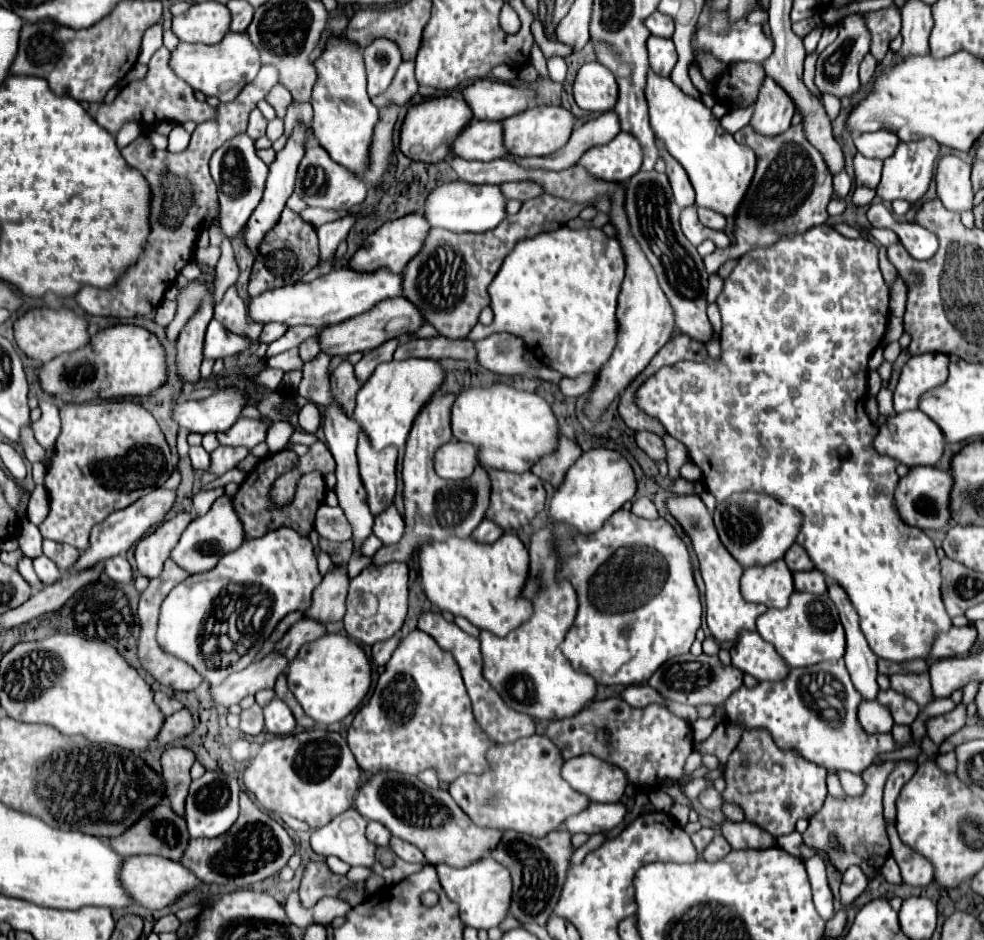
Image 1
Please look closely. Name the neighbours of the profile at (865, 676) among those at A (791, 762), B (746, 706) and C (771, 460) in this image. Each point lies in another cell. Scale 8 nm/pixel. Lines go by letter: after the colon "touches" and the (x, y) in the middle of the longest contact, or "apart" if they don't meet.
A: apart
B: touches (851, 680)
C: touches (857, 616)

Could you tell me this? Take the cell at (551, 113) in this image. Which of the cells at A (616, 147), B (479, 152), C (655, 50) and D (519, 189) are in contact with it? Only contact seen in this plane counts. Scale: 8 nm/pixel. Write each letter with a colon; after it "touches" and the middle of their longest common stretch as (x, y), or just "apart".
A: apart
B: touches (504, 138)
C: apart
D: apart

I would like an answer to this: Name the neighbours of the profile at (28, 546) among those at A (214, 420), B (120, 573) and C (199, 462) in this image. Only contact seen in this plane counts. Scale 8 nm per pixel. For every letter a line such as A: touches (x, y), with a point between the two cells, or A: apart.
A: apart
B: apart
C: apart

